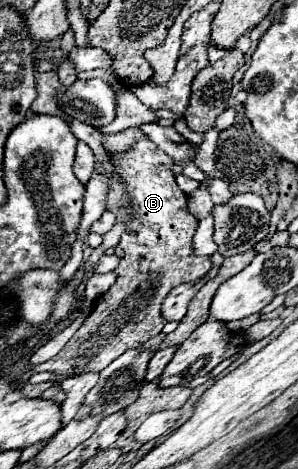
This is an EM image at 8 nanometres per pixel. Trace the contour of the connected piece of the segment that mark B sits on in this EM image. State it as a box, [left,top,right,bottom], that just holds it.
[32,138,212,376]

